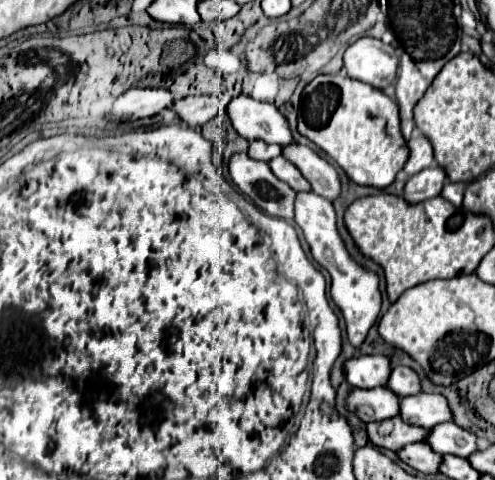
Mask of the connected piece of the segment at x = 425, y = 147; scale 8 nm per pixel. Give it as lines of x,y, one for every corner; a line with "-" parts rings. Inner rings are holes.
413,129
411,133
411,139
407,141
407,147
409,147
409,159
403,167
403,171
407,175
415,175
427,167
433,165
433,149
431,149
431,143
423,137
423,133
419,129

